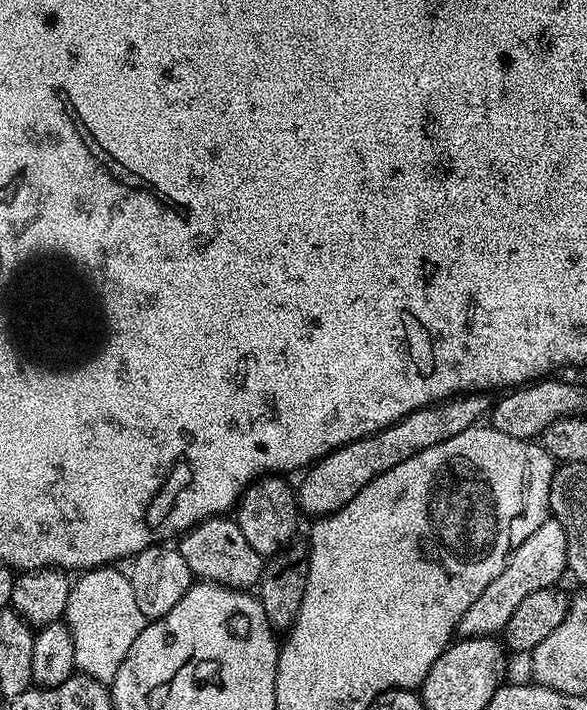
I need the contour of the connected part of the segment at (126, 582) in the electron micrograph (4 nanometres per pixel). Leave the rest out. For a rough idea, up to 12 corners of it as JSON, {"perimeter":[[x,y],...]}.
{"perimeter":[[119,567],[75,577],[62,617],[83,675],[110,682],[146,618]]}

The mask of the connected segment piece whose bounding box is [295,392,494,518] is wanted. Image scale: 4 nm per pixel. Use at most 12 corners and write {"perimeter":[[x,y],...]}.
{"perimeter":[[466,392],[327,452],[295,489],[333,516],[371,480],[473,427],[493,395]]}

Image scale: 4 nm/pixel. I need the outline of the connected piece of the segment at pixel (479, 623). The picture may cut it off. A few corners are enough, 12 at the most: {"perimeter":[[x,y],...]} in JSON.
{"perimeter":[[546,519],[456,623],[461,637],[503,633],[529,594],[568,572],[566,530]]}

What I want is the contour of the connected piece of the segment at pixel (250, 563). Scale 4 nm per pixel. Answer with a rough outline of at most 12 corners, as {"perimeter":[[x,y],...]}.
{"perimeter":[[209,516],[179,537],[193,577],[245,590],[265,557],[235,519]]}

